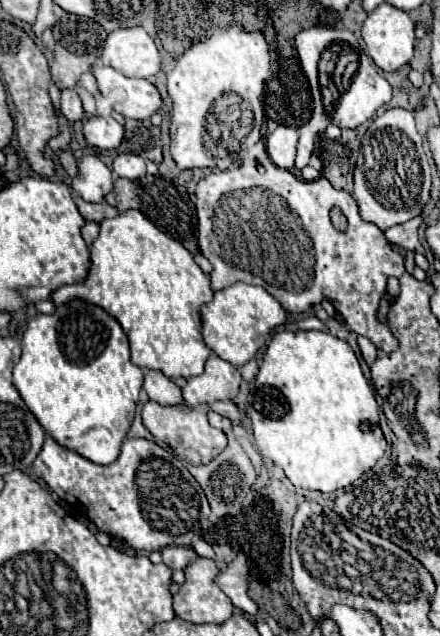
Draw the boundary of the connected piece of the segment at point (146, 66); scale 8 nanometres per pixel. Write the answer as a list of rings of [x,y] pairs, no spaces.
[[[144,27],[116,29],[108,33],[102,63],[126,77],[148,79],[160,71],[160,53]]]

